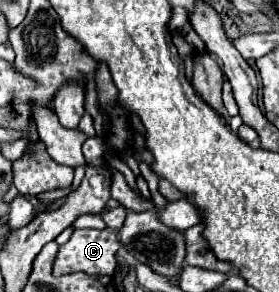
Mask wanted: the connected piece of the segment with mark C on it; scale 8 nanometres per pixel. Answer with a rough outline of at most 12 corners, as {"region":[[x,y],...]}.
{"region":[[75,230],[59,248],[55,276],[113,274],[115,230]]}

